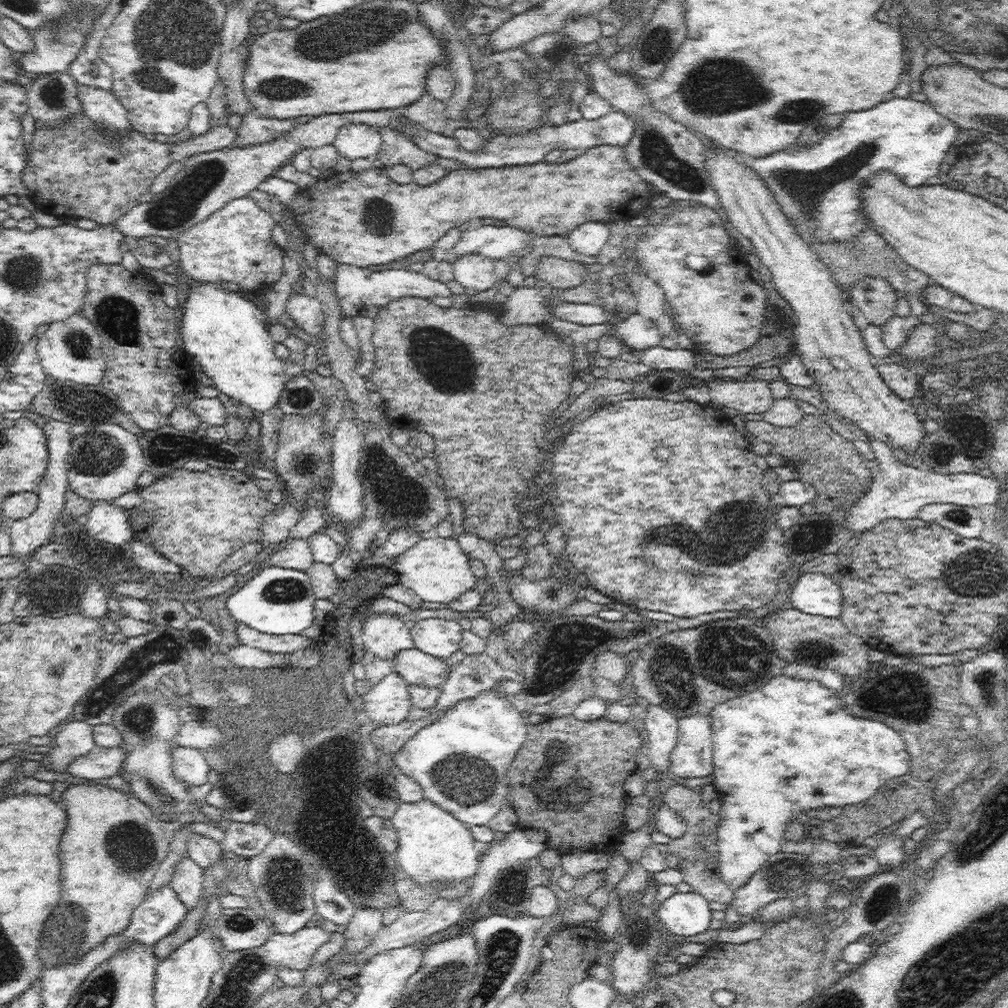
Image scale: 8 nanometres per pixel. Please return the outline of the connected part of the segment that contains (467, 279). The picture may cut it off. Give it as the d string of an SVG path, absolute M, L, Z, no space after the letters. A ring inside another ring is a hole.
M466 254L451 263L456 279L463 287L484 292L496 285L495 260L482 254Z

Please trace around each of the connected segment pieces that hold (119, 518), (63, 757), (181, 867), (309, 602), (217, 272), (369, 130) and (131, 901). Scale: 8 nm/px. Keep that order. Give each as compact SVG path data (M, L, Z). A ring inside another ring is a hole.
M94 501L87 512L89 536L113 546L127 546L133 538L128 513L110 501Z
M74 718L67 720L57 729L54 745L48 753L36 756L41 761L41 766L52 764L55 771L63 770L79 756L90 752L95 746L92 737L92 725Z
M182 855L176 864L169 886L174 889L178 900L190 910L197 906L202 896L204 869L192 861L188 855Z
M274 566L265 568L232 594L221 614L231 623L242 622L266 634L300 634L313 623L314 600L310 578L304 571Z
M249 197L232 200L202 224L183 230L176 238L181 268L200 282L232 281L246 294L263 292L284 274L284 248L272 239L275 225L269 211L260 209Z
M349 123L339 129L333 145L338 149L338 156L346 156L352 161L354 158L375 158L380 150L382 137L377 127L368 126L366 124Z
M72 784L63 792L61 804L68 812L68 826L64 828L66 832L60 842L62 898L44 924L46 944L38 949L40 960L46 969L76 962L84 953L102 944L108 936L126 930L132 912L144 900L158 866L166 858L170 840L178 828L176 822L157 819L152 808L140 799L108 786Z

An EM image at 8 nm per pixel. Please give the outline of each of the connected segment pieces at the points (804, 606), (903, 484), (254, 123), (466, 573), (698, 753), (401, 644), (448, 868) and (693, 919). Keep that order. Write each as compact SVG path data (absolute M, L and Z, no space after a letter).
M802 574L787 596L789 606L806 614L839 617L843 610L843 595L829 576Z
M868 438L868 440L874 451L875 461L879 463L879 469L872 474L871 485L864 496L857 500L846 513L844 525L846 529L852 531L853 539L888 518L912 519L927 504L957 504L979 507L986 511L998 502L1000 485L994 476L986 477L973 472L943 475L934 473L928 468L912 467L895 459L892 456L892 447L885 442L875 438Z
M254 111L246 112L242 124L237 130L236 140L232 147L245 147L251 144L262 144L275 139L284 133L294 130L298 124L295 119L280 120L278 118L267 118Z
M456 538L421 539L415 546L396 558L393 569L404 587L412 589L424 602L450 603L474 588L477 577L470 570L468 554Z
M694 714L677 721L677 740L670 754L670 777L702 778L714 772L710 715Z
M392 614L370 616L362 624L363 648L384 660L392 662L402 650L414 648L414 639L404 621Z
M424 798L415 803L401 802L390 820L398 835L396 855L400 870L406 871L418 885L431 890L430 882L437 880L450 882L451 887L454 886L455 882L470 878L470 876L474 877L474 874L476 874L480 846L472 837L470 827L460 823L460 820L445 812L440 808L440 805Z
M677 892L661 904L657 915L670 932L687 937L708 930L712 908L699 893Z

